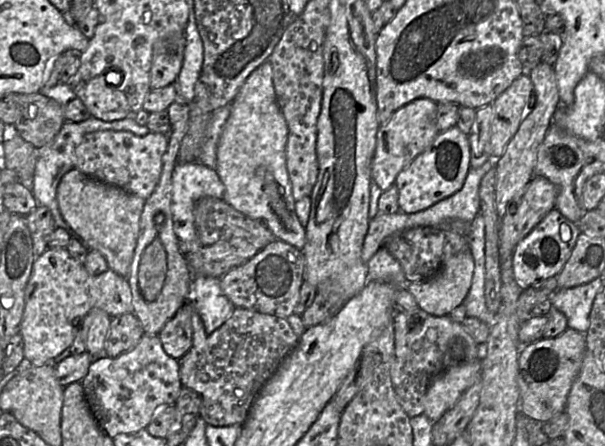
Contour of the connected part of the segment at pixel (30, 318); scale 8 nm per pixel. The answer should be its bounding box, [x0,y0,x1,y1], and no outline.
[19,248,134,367]

